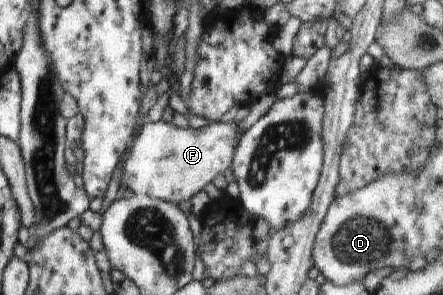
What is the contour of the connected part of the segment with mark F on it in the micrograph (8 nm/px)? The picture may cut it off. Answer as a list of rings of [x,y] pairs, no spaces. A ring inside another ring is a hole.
[[[164,121],[144,123],[131,146],[123,153],[120,179],[124,193],[146,194],[177,205],[189,201],[216,175],[231,167],[237,144],[234,139],[239,130],[237,125],[218,121],[203,128],[184,129]]]

